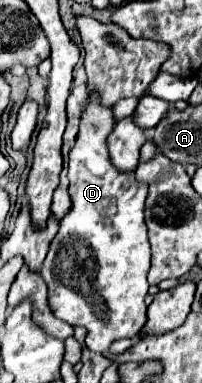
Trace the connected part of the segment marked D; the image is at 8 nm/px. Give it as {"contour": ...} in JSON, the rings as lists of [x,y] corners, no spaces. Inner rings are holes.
{"contour":[[[88,93],[88,103],[82,111],[76,145],[70,151],[68,193],[70,193],[72,207],[66,213],[66,217],[60,221],[60,229],[54,241],[50,243],[46,261],[40,269],[40,275],[48,285],[48,303],[54,315],[70,325],[86,327],[88,329],[86,347],[94,353],[108,351],[108,347],[122,337],[138,337],[138,333],[146,323],[144,299],[148,293],[146,273],[150,269],[150,243],[148,243],[146,223],[144,223],[144,201],[148,189],[146,183],[136,181],[134,171],[122,173],[114,169],[106,145],[106,139],[112,133],[114,125],[116,119],[112,115],[112,107],[104,107],[96,93]]]}

